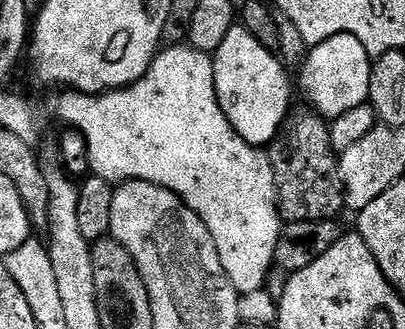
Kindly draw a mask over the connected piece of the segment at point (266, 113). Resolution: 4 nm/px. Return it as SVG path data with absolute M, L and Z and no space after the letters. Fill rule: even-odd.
M240 24L226 32L226 40L217 48L214 55L214 84L226 120L235 128L236 134L242 136L252 146L267 147L280 132L284 119L290 113L292 102L292 82L288 79L289 71L273 51L266 49Z

